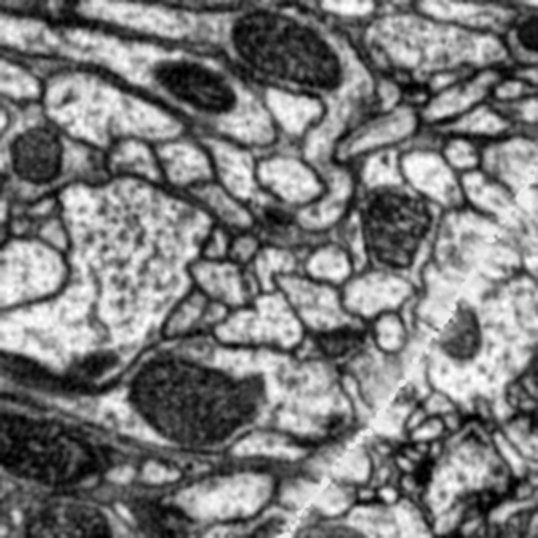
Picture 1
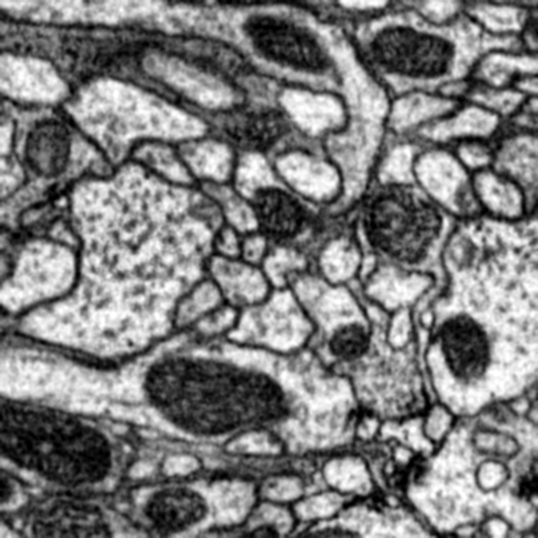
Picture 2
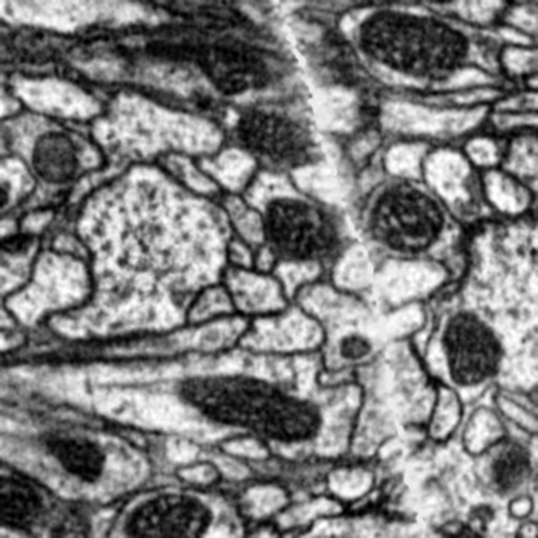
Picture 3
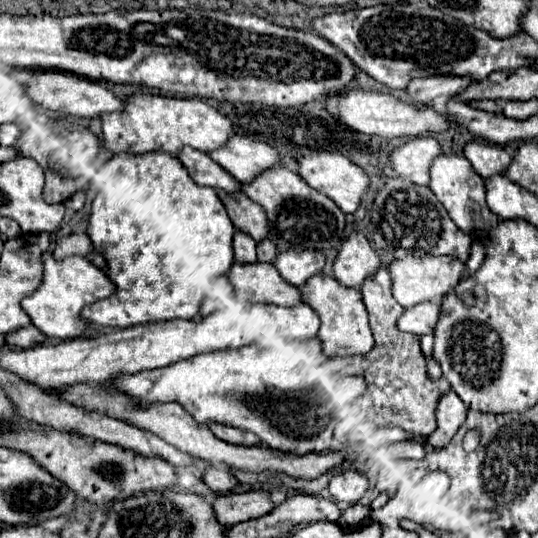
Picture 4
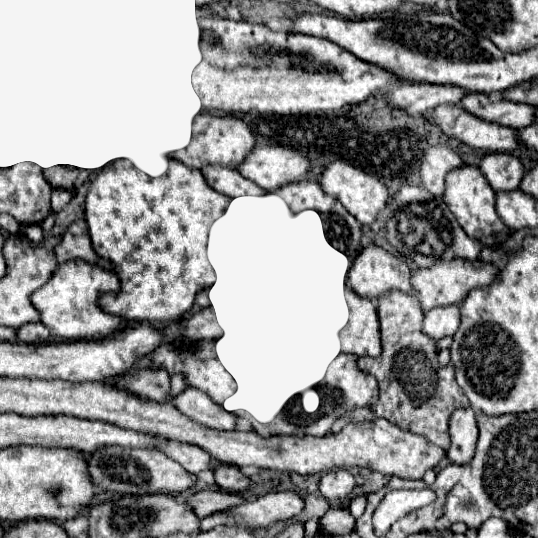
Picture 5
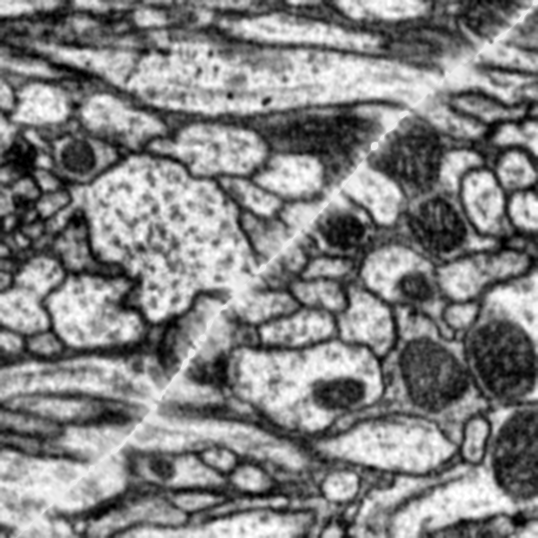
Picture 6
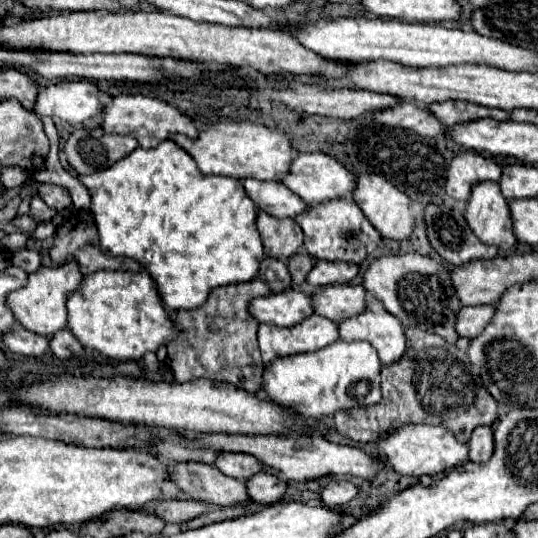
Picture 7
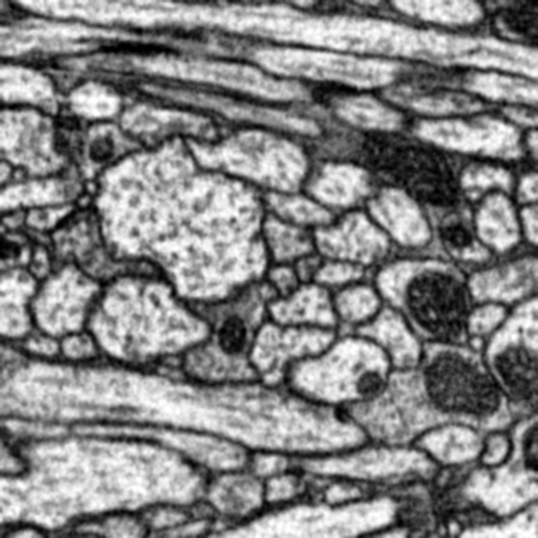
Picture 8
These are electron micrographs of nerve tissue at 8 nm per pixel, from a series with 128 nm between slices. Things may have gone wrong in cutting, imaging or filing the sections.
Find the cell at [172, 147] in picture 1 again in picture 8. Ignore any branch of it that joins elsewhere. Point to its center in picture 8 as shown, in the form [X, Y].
[340, 186]

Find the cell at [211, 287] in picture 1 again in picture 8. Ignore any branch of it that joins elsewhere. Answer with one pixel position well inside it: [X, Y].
[358, 304]

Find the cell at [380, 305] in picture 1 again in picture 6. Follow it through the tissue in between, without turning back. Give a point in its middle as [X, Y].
[463, 280]

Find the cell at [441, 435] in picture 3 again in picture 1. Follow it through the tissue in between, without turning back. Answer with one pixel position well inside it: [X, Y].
[432, 429]

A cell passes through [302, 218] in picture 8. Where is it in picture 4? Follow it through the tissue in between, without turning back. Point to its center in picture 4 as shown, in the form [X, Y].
[205, 172]

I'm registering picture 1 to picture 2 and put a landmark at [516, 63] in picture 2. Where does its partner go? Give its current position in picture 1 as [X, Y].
[513, 68]

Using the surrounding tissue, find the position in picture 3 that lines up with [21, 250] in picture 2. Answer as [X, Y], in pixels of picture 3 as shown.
[23, 256]

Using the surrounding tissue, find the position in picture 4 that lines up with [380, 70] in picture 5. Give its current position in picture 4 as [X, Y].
[374, 64]

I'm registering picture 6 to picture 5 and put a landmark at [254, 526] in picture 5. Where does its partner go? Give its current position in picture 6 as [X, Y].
[258, 521]

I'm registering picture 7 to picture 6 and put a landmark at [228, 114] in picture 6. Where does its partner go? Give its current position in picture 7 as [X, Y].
[232, 109]

